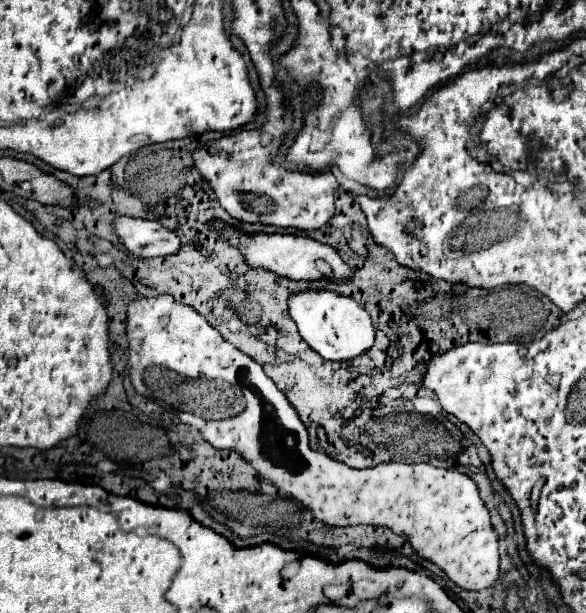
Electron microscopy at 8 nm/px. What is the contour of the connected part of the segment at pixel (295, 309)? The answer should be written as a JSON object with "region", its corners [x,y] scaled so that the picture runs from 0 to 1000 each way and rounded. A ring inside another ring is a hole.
{"region":[[[529,473],[498,483],[495,515],[509,532],[512,548],[526,558],[532,571],[539,571],[549,584],[567,591],[594,591],[608,581],[628,574],[642,551],[642,535],[635,529],[631,512],[601,486],[580,483],[563,473]]]}

